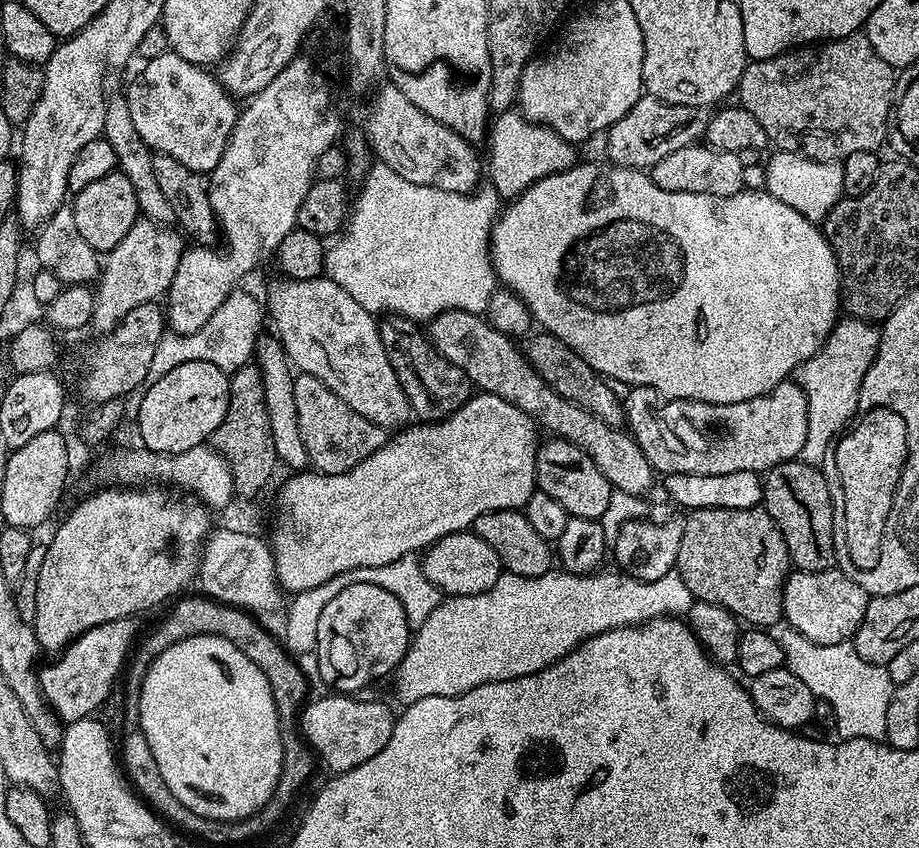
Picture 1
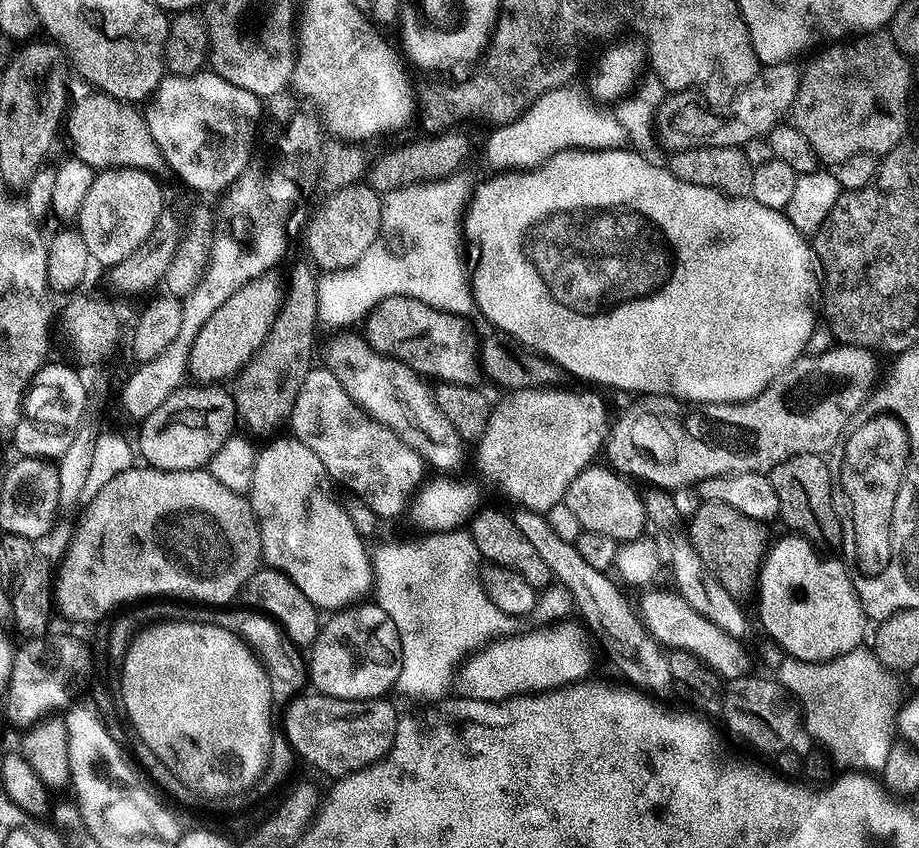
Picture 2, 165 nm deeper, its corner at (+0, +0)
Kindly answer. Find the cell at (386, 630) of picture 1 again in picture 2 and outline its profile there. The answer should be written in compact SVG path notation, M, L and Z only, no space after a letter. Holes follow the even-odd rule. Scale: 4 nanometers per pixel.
M360 602L355 606L333 611L329 616L332 617L328 621L325 619L319 625L319 632L316 640L310 645L310 655L306 660L311 687L316 687L313 689L321 696L333 696L334 698L342 698L343 700L378 700L387 697L393 691L395 680L398 678L402 667L402 642L399 641L398 627L394 626L394 622L390 620L390 614L386 614L386 610L382 610L379 604L375 602Z

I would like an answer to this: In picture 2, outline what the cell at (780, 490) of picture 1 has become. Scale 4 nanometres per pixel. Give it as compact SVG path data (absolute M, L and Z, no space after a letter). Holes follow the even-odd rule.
M796 455L772 468L768 477L778 496L779 519L789 527L787 529L815 545L839 549L842 546L841 524L833 506L832 468L825 460L823 455Z

